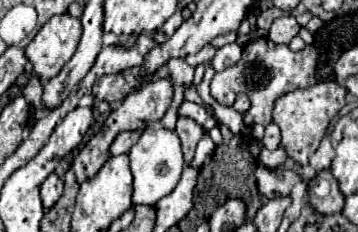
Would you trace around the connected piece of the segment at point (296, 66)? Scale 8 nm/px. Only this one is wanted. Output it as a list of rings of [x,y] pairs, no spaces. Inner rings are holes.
[[[260,38],[254,42],[248,42],[244,46],[244,54],[240,58],[238,64],[216,72],[216,76],[210,82],[210,94],[216,102],[224,104],[224,106],[232,106],[236,96],[246,92],[250,94],[250,102],[252,108],[246,114],[246,124],[262,124],[268,126],[272,122],[272,108],[274,102],[298,88],[308,88],[316,82],[316,60],[318,60],[318,52],[314,46],[306,46],[300,52],[292,52],[288,48],[288,44],[274,44],[268,38]]]

